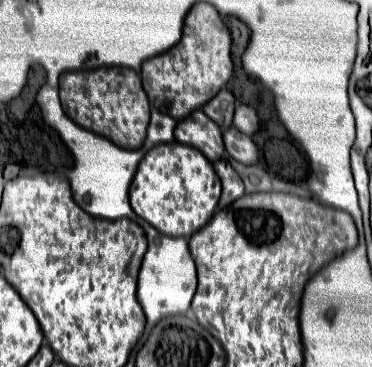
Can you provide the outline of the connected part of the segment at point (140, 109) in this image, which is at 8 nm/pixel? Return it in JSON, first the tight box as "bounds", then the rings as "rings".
{"bounds":[60,67,150,149],"rings":[[[106,67],[92,71],[66,71],[60,75],[60,101],[66,115],[80,127],[104,135],[124,149],[142,147],[150,123],[150,103],[136,71],[126,67],[110,67],[110,75]]]}

